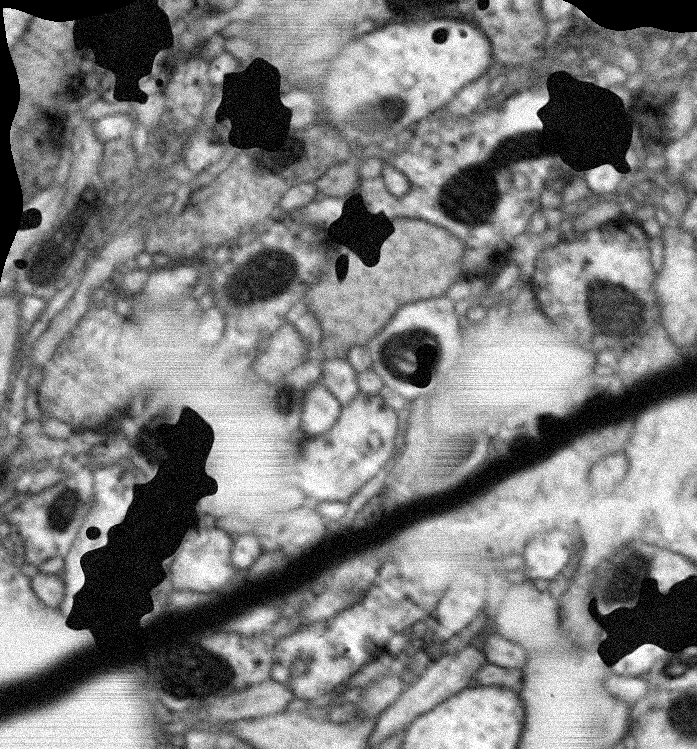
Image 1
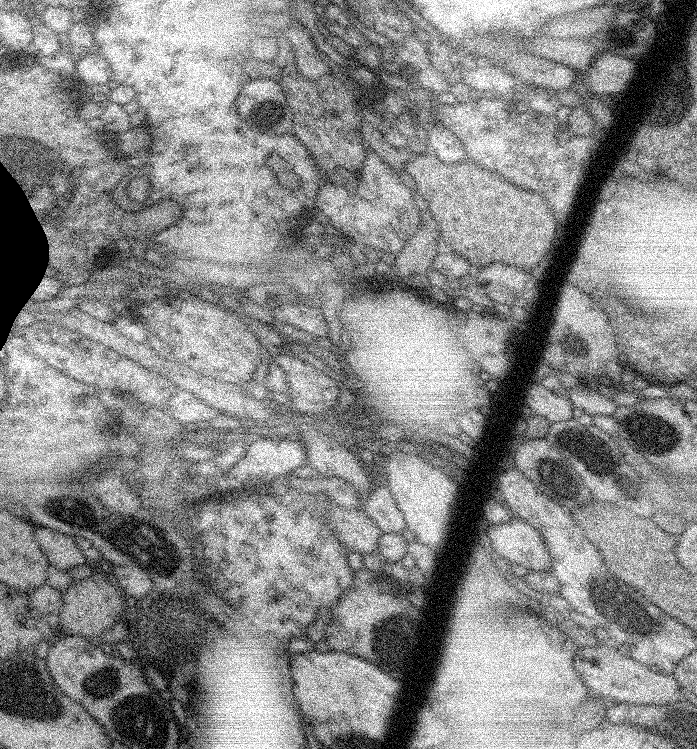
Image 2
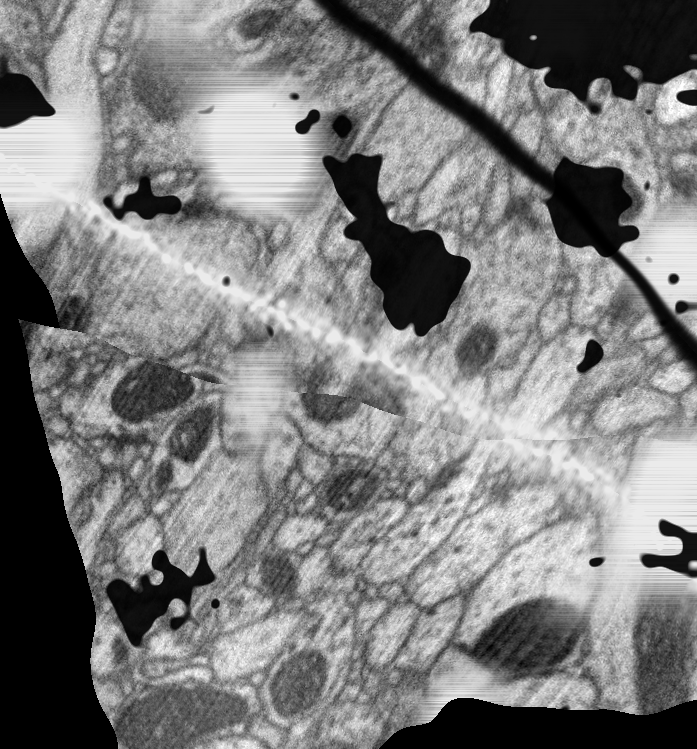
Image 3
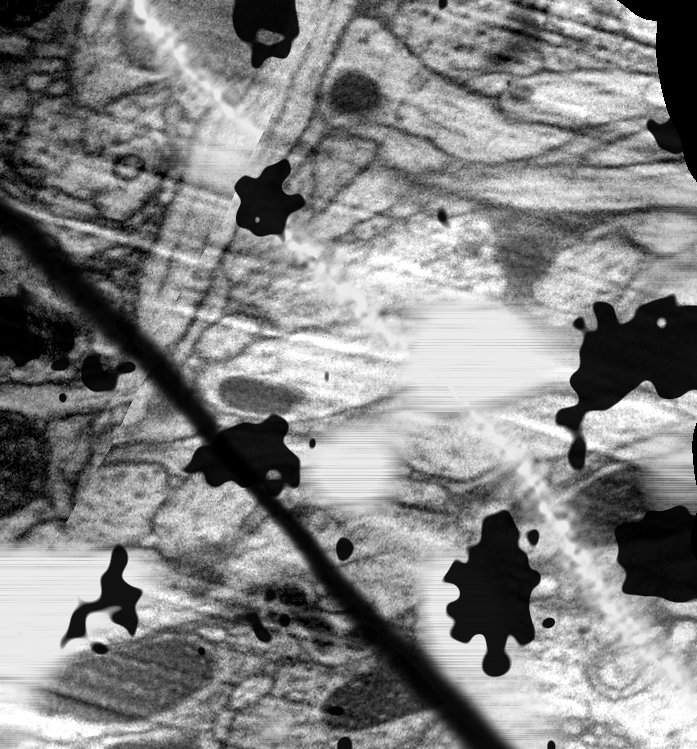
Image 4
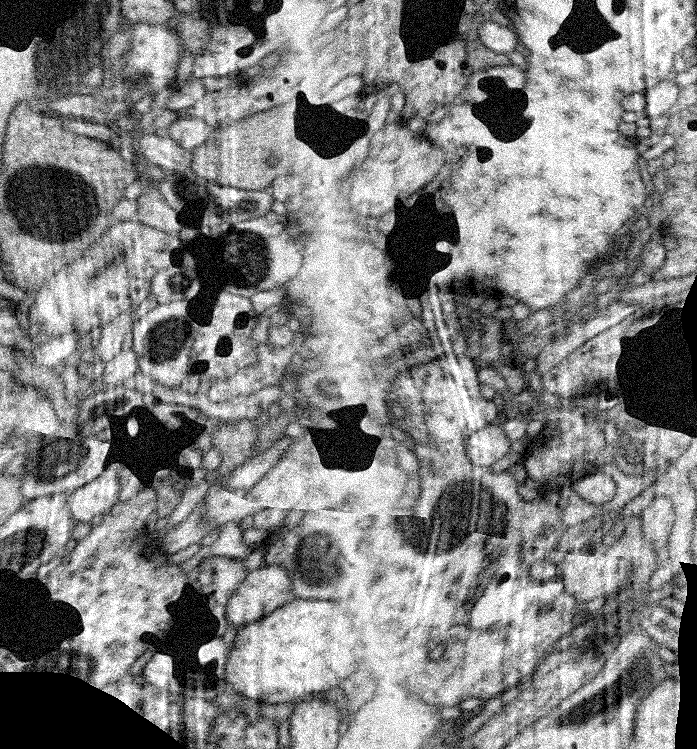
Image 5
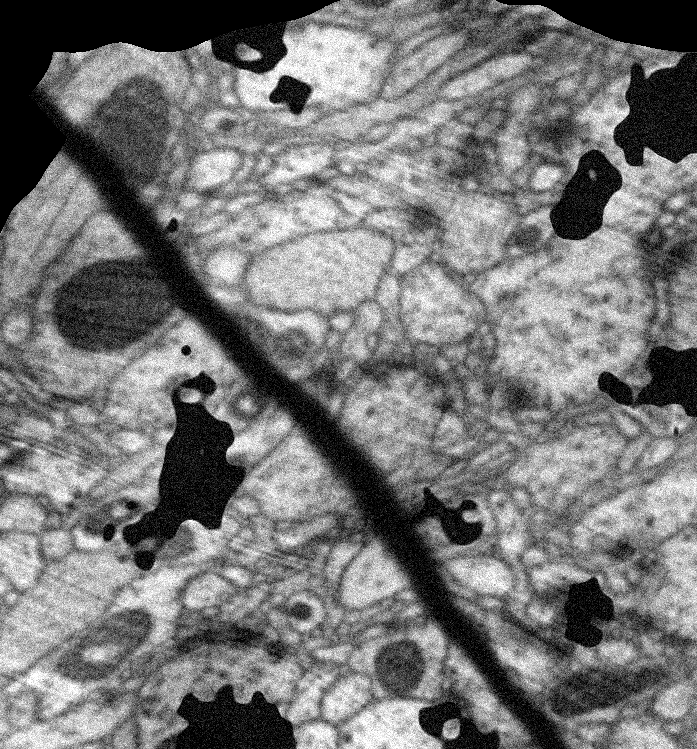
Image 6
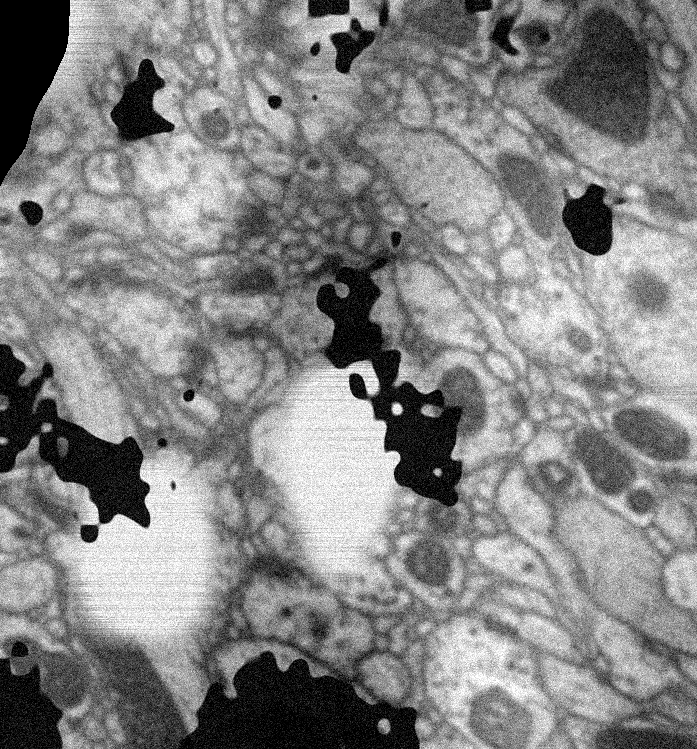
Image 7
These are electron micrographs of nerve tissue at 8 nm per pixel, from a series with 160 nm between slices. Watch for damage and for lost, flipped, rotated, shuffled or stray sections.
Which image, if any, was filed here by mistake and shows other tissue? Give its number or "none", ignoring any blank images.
4

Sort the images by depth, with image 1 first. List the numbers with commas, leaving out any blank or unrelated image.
1, 3, 7, 2, 6, 5

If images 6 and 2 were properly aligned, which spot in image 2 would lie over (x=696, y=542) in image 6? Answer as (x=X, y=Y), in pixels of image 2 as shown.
(x=66, y=392)

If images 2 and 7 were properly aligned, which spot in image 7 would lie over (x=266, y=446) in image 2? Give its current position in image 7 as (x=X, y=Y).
(x=181, y=438)

